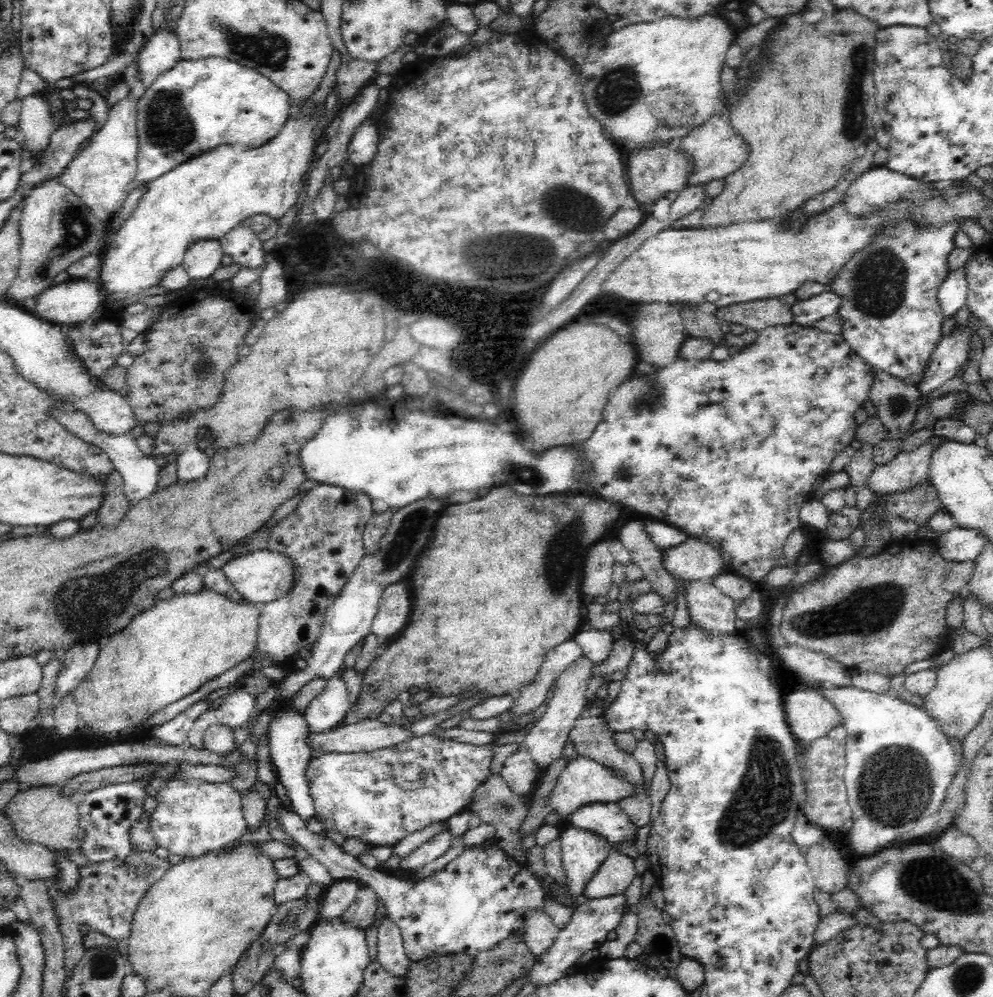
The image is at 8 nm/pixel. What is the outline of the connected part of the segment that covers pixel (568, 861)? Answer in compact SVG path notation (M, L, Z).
M568 826L559 837L562 844L562 865L566 871L565 891L582 902L588 879L602 866L613 851L607 839L600 834Z

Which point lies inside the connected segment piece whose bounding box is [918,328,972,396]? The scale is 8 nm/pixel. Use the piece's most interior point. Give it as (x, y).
(950, 355)

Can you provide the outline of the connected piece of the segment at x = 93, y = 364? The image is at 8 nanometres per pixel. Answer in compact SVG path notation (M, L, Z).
M97 317L84 324L72 326L68 333L76 354L83 358L88 371L100 381L108 368L117 365L118 357L127 352L122 340L122 329L122 325L111 317Z

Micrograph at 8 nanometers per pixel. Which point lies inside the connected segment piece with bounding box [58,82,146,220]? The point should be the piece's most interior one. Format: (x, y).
(101, 174)

